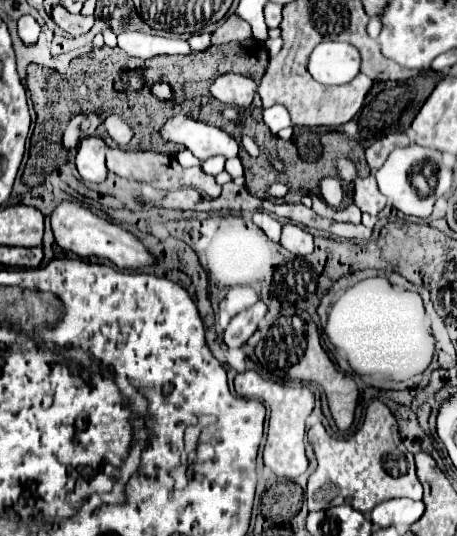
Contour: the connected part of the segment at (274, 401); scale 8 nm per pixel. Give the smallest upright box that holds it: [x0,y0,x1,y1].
[234,370,314,478]

